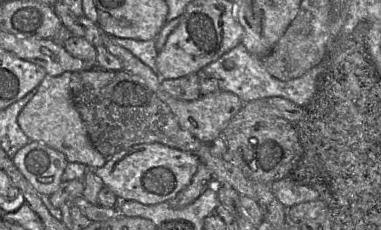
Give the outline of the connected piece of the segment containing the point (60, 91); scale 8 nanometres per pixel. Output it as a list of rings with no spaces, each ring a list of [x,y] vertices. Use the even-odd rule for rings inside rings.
[[[71,72],[59,76],[46,75],[33,90],[32,97],[18,116],[18,124],[31,141],[42,142],[63,153],[68,162],[81,163],[89,168],[104,166],[107,159],[92,145],[85,124],[75,108],[70,87]]]

